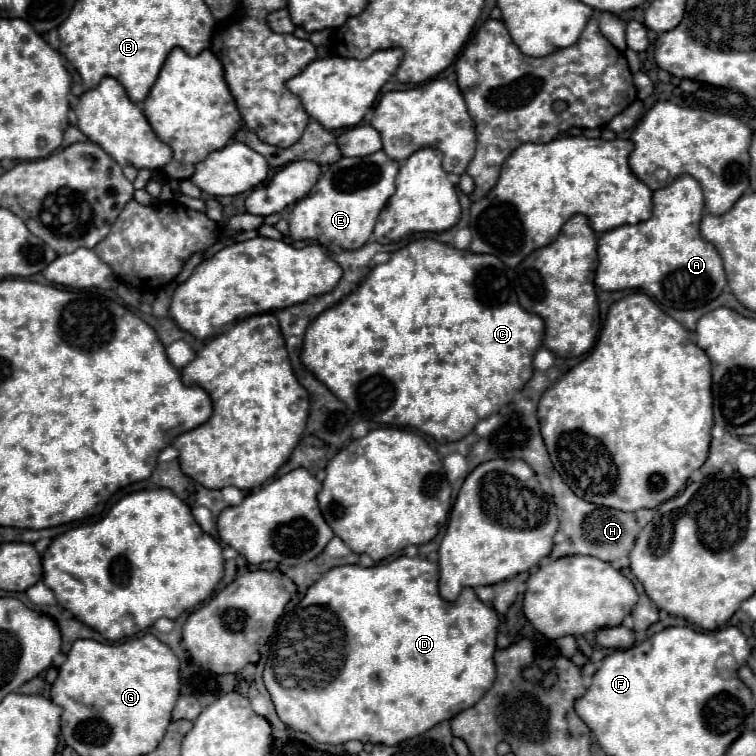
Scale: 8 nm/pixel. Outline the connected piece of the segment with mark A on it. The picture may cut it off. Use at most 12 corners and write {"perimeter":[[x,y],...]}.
{"perimeter":[[700,183],[600,235],[594,283],[704,307],[726,287]]}

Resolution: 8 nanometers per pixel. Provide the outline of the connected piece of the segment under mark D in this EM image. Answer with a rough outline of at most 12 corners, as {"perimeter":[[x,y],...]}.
{"perimeter":[[422,557],[326,571],[264,685],[396,745],[492,687],[498,615]]}

